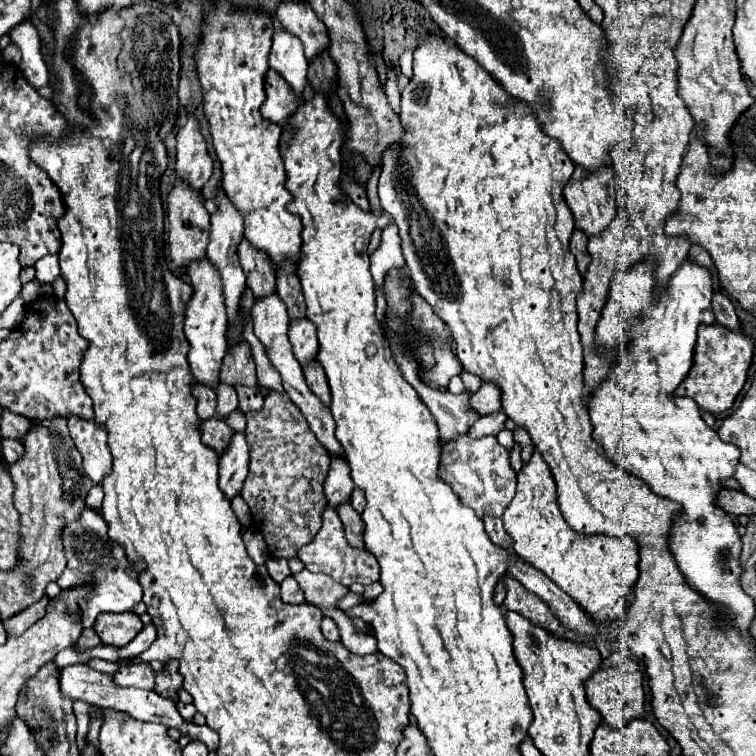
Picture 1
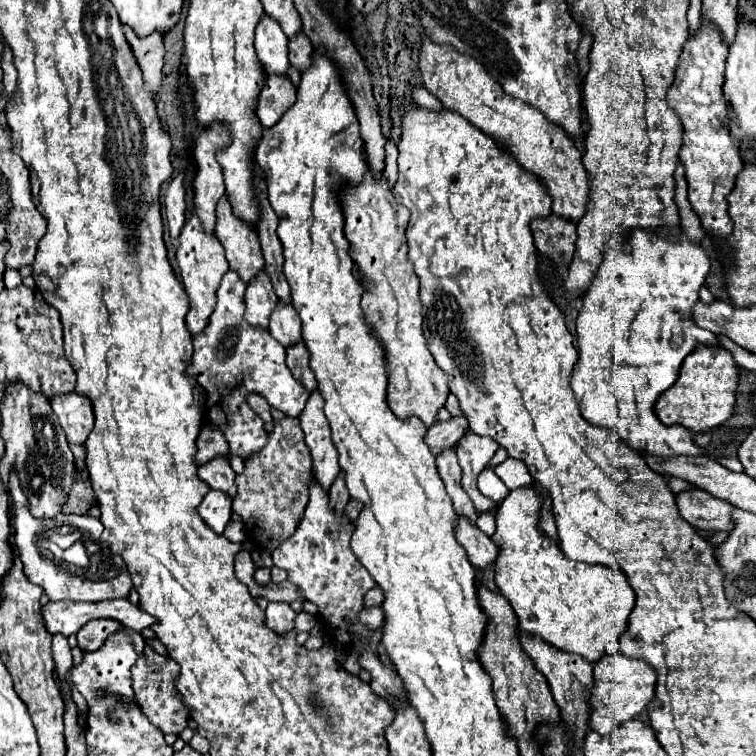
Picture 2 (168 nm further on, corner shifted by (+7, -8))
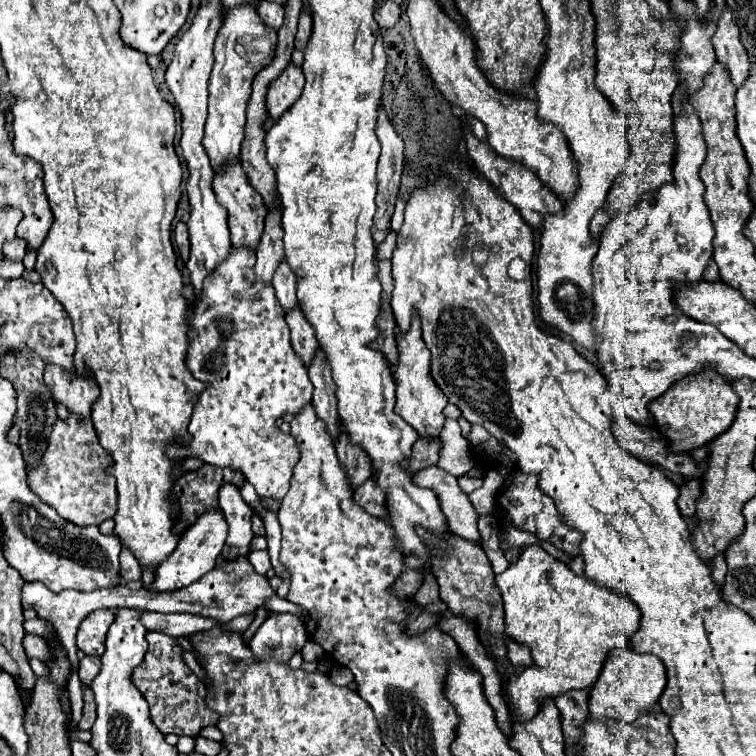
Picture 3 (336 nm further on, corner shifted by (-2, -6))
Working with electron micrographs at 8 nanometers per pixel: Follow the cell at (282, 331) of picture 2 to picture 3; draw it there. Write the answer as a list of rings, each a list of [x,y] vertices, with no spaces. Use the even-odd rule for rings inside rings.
[[[286,262],[280,264],[280,268],[276,270],[274,278],[272,278],[272,286],[276,290],[276,298],[282,304],[284,312],[290,312],[294,308],[298,308],[298,298],[296,298],[296,278],[294,272],[290,270],[290,266]]]

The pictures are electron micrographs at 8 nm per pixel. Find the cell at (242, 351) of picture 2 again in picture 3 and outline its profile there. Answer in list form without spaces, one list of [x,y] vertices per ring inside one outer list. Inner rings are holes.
[[[232,248],[230,256],[226,262],[222,262],[206,280],[204,280],[204,288],[202,288],[202,294],[200,294],[200,300],[194,300],[194,316],[192,316],[192,324],[190,324],[190,330],[188,330],[188,340],[190,340],[190,348],[188,348],[188,356],[186,356],[186,364],[190,368],[190,372],[202,380],[204,384],[208,384],[208,388],[200,394],[200,400],[196,402],[194,406],[194,412],[192,412],[192,418],[190,418],[190,424],[188,424],[188,432],[192,434],[192,442],[186,444],[186,446],[172,446],[168,448],[168,456],[170,458],[190,458],[190,456],[198,456],[200,460],[204,460],[206,464],[212,464],[212,466],[220,466],[220,468],[232,468],[232,470],[238,470],[246,476],[246,480],[250,480],[258,492],[258,496],[262,498],[274,498],[274,500],[280,500],[286,496],[288,488],[290,488],[290,478],[292,478],[292,470],[294,466],[298,464],[300,460],[300,452],[296,448],[296,440],[292,436],[286,436],[280,432],[280,428],[276,426],[276,420],[284,414],[296,414],[300,412],[306,404],[312,402],[312,382],[308,380],[308,368],[304,364],[300,364],[302,360],[296,356],[296,352],[292,350],[292,342],[290,342],[290,330],[288,330],[288,324],[284,320],[284,310],[280,308],[274,292],[272,292],[272,286],[270,284],[264,284],[256,278],[254,274],[254,252],[250,252],[248,248]]]

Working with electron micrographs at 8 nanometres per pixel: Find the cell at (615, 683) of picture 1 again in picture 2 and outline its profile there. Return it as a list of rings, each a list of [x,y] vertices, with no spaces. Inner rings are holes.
[[[607,654],[595,662],[593,678],[595,678],[595,686],[593,686],[591,698],[589,698],[589,702],[591,702],[591,728],[603,736],[607,736],[615,726],[623,724],[625,720],[635,718],[655,698],[657,674],[643,660],[627,658],[623,654],[615,654],[615,656]]]

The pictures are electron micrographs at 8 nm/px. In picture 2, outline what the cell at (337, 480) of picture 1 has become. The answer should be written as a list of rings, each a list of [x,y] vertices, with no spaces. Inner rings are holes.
[[[319,390],[311,392],[299,420],[301,420],[301,430],[305,434],[305,444],[309,446],[313,456],[315,478],[321,482],[321,486],[325,486],[325,490],[329,490],[331,482],[339,474],[339,464],[335,462],[337,458],[335,444],[331,442],[331,430],[327,426],[323,404],[325,402]]]

